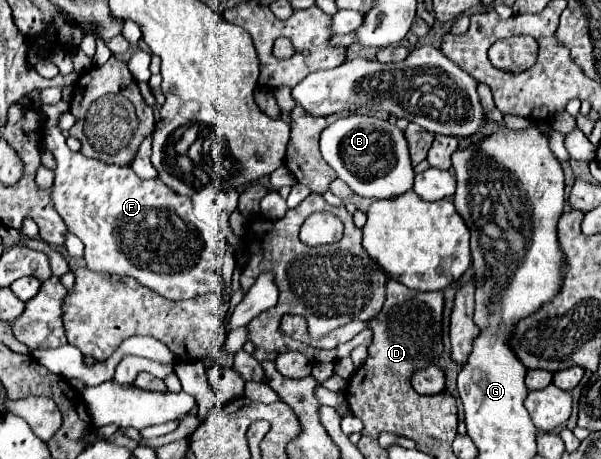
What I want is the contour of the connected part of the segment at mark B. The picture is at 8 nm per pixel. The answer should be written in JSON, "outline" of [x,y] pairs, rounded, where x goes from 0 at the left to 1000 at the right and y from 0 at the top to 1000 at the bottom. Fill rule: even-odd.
{"outline":[[[611,248],[564,257],[534,288],[534,340],[601,431],[651,436],[687,410],[691,375],[674,292],[647,261],[631,261]]]}

